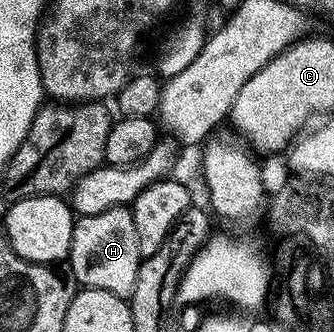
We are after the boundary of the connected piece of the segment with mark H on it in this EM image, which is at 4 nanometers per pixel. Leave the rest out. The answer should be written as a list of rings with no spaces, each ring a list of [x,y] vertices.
[[[129,208],[109,209],[100,215],[88,215],[75,220],[68,266],[79,281],[79,286],[112,291],[112,295],[129,299],[136,287],[139,264],[136,223]]]

